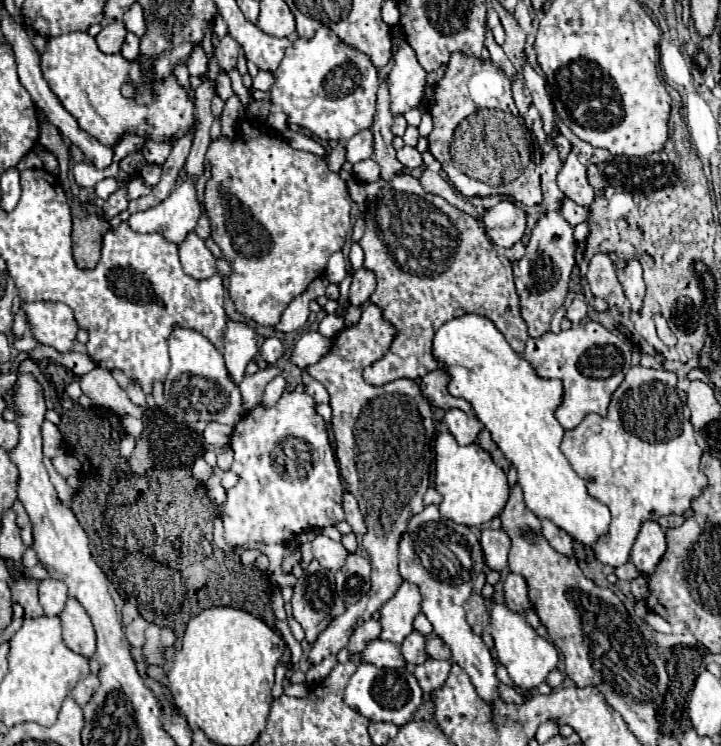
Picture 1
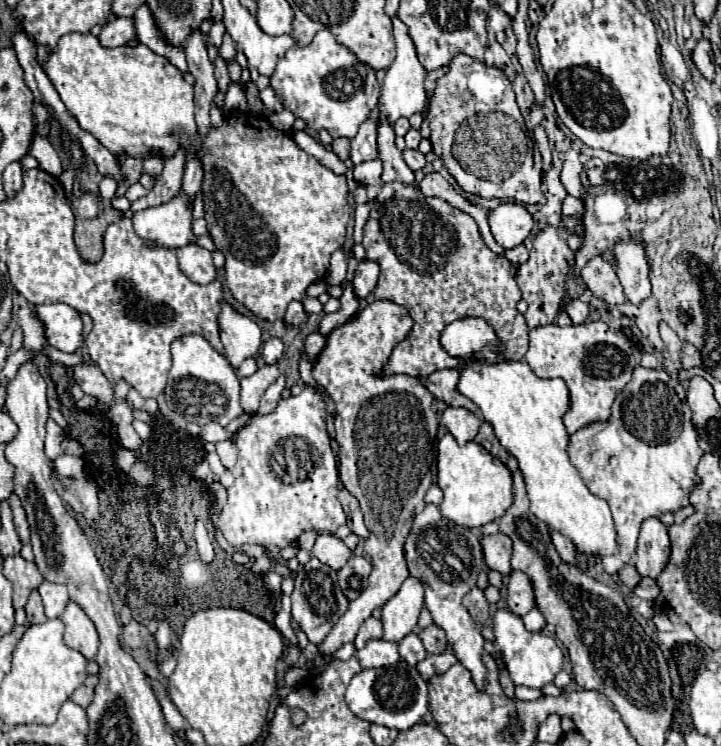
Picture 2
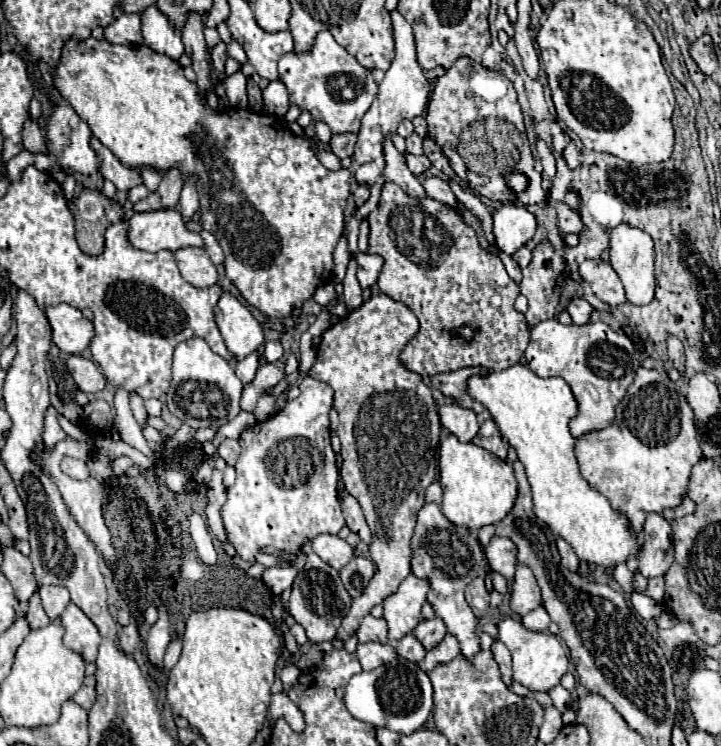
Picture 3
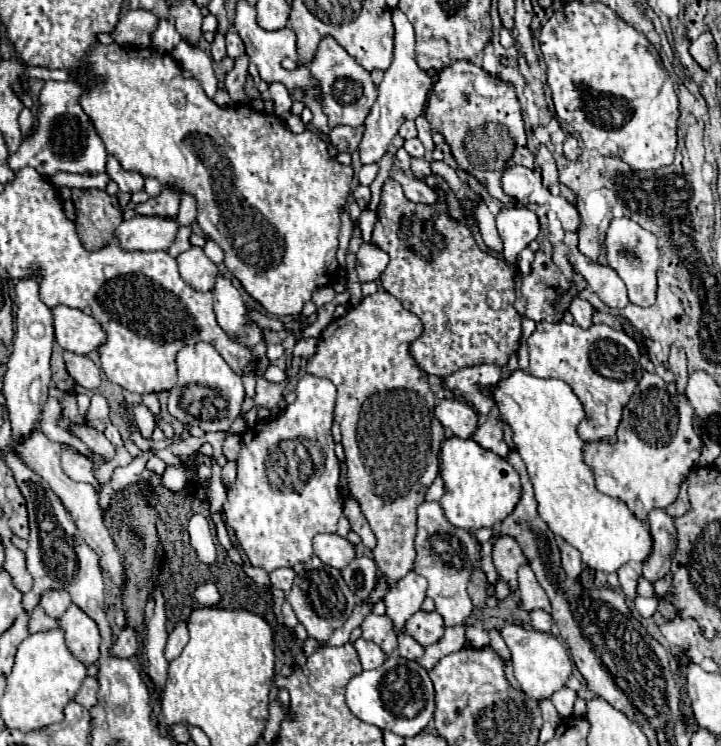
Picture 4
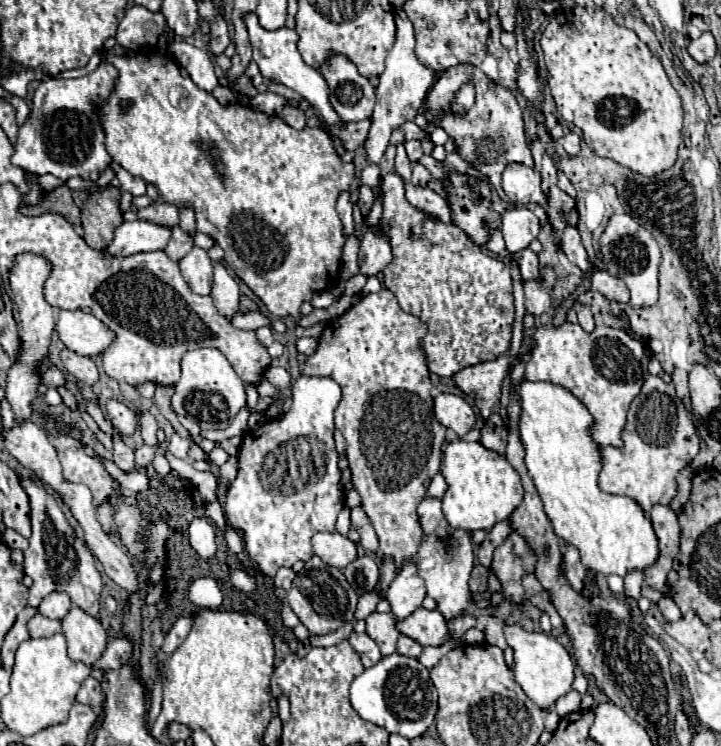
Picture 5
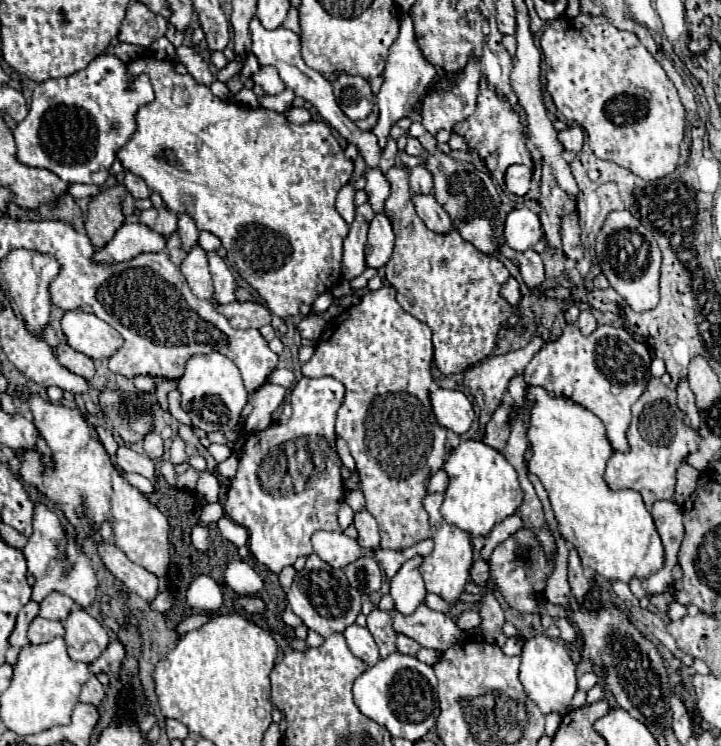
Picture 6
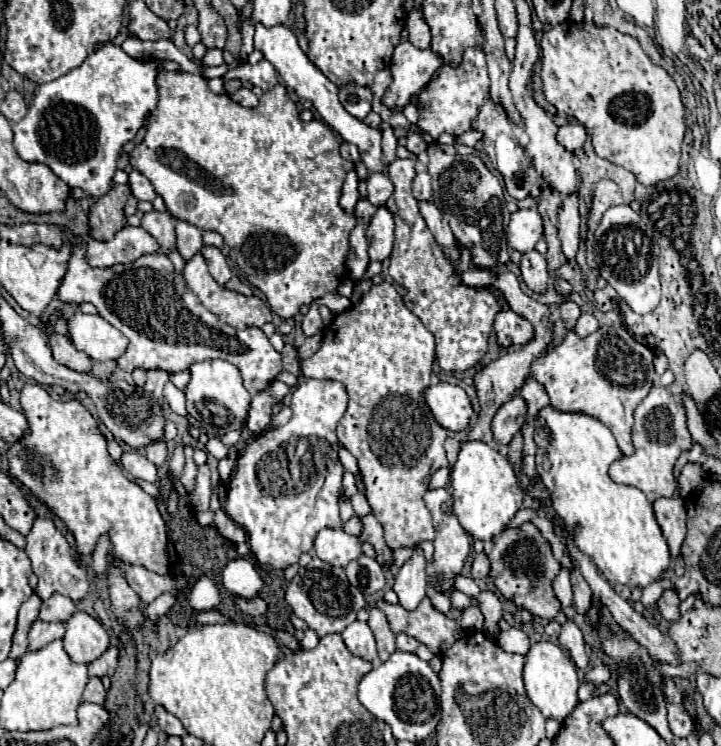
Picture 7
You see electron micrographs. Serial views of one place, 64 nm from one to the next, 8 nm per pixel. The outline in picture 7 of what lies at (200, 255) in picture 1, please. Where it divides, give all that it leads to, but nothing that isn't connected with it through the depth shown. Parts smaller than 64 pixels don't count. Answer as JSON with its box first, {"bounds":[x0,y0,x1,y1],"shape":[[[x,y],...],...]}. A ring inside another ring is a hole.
{"bounds":[184,254,272,328],"shape":[[[196,254],[184,268],[184,280],[188,284],[188,288],[200,298],[200,302],[212,312],[216,314],[224,324],[232,326],[232,328],[250,328],[250,326],[256,326],[256,328],[262,328],[266,322],[272,322],[272,312],[270,308],[258,298],[258,296],[246,296],[246,302],[238,302],[240,300],[240,294],[232,292],[232,290],[222,290],[222,286],[218,282],[214,282],[214,278],[210,276],[208,272],[208,266],[206,266],[206,260]]]}

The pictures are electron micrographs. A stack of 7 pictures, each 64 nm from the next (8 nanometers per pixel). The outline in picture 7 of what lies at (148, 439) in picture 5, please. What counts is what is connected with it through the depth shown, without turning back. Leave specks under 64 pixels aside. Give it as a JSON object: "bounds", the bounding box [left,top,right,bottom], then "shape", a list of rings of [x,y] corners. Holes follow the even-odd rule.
{"bounds":[146,442,168,468],"shape":[[[154,442],[154,446],[148,446],[146,448],[146,456],[152,464],[156,464],[158,468],[166,464],[166,456],[168,456],[168,450],[166,450],[166,442]]]}

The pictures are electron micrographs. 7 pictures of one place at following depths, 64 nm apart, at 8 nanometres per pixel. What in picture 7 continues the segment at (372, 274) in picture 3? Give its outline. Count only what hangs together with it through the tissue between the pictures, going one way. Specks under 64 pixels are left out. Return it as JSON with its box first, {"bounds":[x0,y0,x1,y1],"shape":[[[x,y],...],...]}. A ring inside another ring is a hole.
{"bounds":[366,206,394,260],"shape":[[[378,206],[366,228],[368,254],[372,260],[386,260],[394,244],[394,218],[386,206]]]}

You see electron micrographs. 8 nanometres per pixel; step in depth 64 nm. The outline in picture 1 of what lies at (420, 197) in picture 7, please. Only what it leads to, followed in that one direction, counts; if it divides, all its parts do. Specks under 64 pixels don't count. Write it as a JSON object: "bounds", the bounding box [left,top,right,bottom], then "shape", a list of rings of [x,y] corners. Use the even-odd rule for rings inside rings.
{"bounds":[398,146,422,170],"shape":[[[412,146],[400,148],[400,150],[398,150],[398,160],[400,160],[406,168],[410,168],[410,170],[422,166],[422,156],[420,156],[420,152],[418,152],[416,148],[412,148]]]}

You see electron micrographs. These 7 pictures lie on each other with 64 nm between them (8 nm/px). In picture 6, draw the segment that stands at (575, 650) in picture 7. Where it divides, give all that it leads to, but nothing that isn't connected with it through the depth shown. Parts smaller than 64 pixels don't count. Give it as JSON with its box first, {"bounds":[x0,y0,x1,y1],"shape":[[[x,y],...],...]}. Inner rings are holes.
{"bounds":[554,618,578,644],"shape":[[[554,618],[560,632],[562,632],[562,642],[566,644],[574,644],[578,640],[578,630],[568,622],[568,620],[562,620],[562,618]]]}

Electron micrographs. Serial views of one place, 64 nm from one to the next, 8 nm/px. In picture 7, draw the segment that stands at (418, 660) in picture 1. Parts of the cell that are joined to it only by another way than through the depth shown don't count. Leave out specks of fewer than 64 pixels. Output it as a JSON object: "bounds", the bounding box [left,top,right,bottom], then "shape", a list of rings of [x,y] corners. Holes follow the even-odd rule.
{"bounds":[396,634,420,652],"shape":[[[398,634],[398,636],[396,636],[396,648],[398,648],[398,650],[404,650],[404,652],[416,652],[418,644],[420,644],[420,642],[418,642],[416,638],[408,636],[408,634]]]}

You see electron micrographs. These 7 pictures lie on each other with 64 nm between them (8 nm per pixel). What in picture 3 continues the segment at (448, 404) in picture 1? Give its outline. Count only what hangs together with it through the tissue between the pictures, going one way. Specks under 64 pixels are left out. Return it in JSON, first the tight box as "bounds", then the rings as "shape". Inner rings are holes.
{"bounds":[432,368,490,414],"shape":[[[460,368],[456,372],[446,372],[446,374],[436,374],[432,376],[432,388],[440,390],[444,396],[450,396],[454,398],[458,404],[466,406],[466,408],[472,408],[476,414],[484,412],[486,408],[476,402],[470,394],[468,394],[468,386],[466,386],[466,380],[470,376],[486,376],[490,370],[488,368]]]}

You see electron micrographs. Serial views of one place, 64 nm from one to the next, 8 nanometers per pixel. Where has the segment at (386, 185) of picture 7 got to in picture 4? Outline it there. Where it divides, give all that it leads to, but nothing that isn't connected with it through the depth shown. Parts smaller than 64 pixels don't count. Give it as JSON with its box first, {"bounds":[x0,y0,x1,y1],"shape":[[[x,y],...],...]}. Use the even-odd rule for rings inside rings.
{"bounds":[358,164,378,242],"shape":[[[368,164],[368,166],[362,166],[362,170],[358,174],[358,180],[360,180],[360,184],[370,186],[372,180],[376,178],[376,174],[378,174],[378,164]],[[363,210],[359,217],[359,226],[363,242],[370,242],[374,224],[377,219],[376,211]]]}

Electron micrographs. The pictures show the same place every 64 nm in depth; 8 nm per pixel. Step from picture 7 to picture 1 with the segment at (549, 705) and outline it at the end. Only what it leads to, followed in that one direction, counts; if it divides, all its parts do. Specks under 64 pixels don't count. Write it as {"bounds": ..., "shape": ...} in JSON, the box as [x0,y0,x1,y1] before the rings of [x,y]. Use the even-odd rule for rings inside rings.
{"bounds":[490,604,558,690],"shape":[[[494,604],[494,608],[490,610],[490,626],[492,626],[492,636],[494,636],[496,656],[506,666],[506,670],[508,670],[508,674],[516,686],[532,690],[538,684],[546,682],[546,676],[552,670],[556,670],[558,652],[556,652],[554,644],[548,638],[538,636],[536,630],[532,630],[526,624],[524,614],[512,612],[502,604]]]}

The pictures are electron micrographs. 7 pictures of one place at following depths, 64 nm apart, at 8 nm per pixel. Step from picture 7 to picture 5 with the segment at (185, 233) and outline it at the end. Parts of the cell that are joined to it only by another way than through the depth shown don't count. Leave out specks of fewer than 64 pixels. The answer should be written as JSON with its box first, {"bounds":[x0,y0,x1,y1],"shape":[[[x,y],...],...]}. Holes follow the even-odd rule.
{"bounds":[180,208,196,236],"shape":[[[182,208],[180,210],[180,228],[190,234],[190,236],[196,236],[196,220],[194,220],[194,210],[190,208]]]}

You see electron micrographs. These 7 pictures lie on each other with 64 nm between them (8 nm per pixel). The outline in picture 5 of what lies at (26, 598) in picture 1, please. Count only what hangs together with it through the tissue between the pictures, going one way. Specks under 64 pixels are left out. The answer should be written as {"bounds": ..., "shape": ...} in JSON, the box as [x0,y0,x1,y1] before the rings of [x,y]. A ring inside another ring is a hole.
{"bounds":[28,614,62,638],"shape":[[[36,614],[28,622],[28,630],[32,638],[48,638],[62,632],[62,626],[60,626],[60,620],[50,620],[50,618],[44,618],[42,614]]]}

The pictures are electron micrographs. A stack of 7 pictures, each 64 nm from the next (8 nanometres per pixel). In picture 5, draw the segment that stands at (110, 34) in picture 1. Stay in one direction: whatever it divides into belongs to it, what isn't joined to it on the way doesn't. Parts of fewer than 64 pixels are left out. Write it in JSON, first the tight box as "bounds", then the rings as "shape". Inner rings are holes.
{"bounds":[114,4,166,50],"shape":[[[134,4],[126,10],[126,16],[122,18],[114,38],[124,48],[142,50],[156,46],[164,30],[166,30],[166,18],[160,12],[150,12],[144,6]]]}

